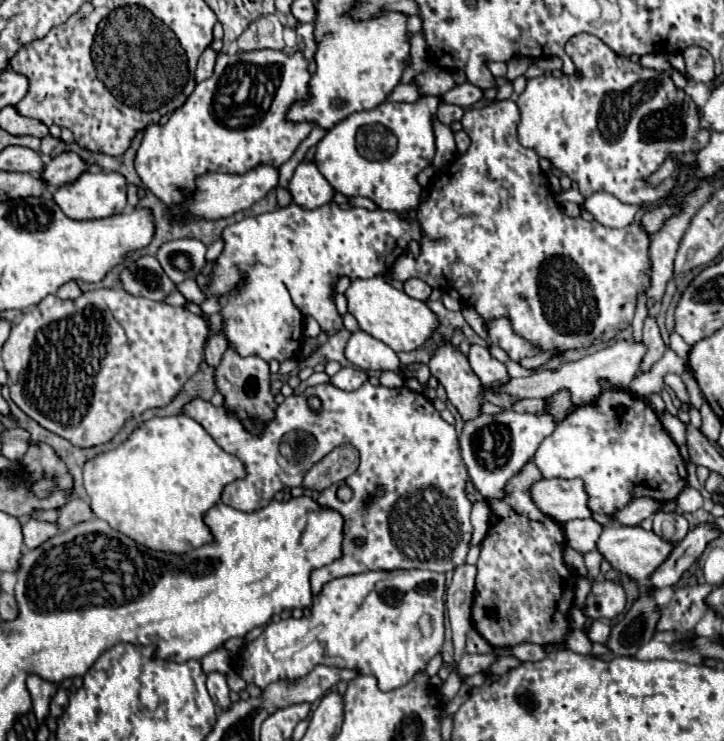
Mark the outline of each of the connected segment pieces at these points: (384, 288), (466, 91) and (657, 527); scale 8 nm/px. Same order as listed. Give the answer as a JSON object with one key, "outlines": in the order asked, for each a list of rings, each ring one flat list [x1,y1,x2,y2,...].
{"outlines":[[[382,277,352,281,346,291,346,299,348,299,348,311,358,319,362,331,384,341,396,353,424,347,424,343,432,337,432,333,440,325,438,315,430,311,430,307,424,301,412,299,404,291,394,289,392,285,384,283]],[[464,83,454,87,452,91,448,91,446,95,442,95,442,101,452,103,452,105,460,105,460,107,472,107,474,103,478,103,484,95,484,89,472,85,472,83]],[[664,511,654,513,654,533,664,541,678,543,680,539,686,537,688,529,690,525,680,513,664,513]]]}

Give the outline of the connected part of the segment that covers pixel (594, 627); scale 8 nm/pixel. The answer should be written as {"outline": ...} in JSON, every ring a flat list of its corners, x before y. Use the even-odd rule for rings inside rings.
{"outline":[[594,621,588,629,588,639,598,641,598,643,608,643,610,631,612,631,612,627,606,621]]}

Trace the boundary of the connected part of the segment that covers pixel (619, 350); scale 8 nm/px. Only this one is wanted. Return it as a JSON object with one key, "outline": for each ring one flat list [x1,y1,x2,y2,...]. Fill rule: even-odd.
{"outline":[[618,339,612,345,608,345,606,349,598,351,598,353,592,353,592,355,588,355,588,357,576,361,576,363,564,363,558,369,536,371,530,377,510,379,510,383,498,387,496,391,498,393,510,393,510,395,516,395,520,399,526,399,526,397,544,397,544,399,548,399,556,391,570,391,574,405,578,405,578,407,580,405,588,405,588,403,594,403,598,399,598,395,600,395,600,385,598,385,600,379,608,379,618,389,626,389,630,385,630,381,634,379,644,353,646,353,644,343,634,343,634,341]]}

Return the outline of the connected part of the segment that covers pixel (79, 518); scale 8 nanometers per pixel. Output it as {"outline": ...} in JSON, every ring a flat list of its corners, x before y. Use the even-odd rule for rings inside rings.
{"outline":[[72,499,72,501,70,501,66,507,62,507,58,513,60,513,58,525,60,525,62,531,74,527,76,523,82,523,82,521,88,521,88,519,94,517,90,505,88,505,86,501,82,501,82,499]]}

